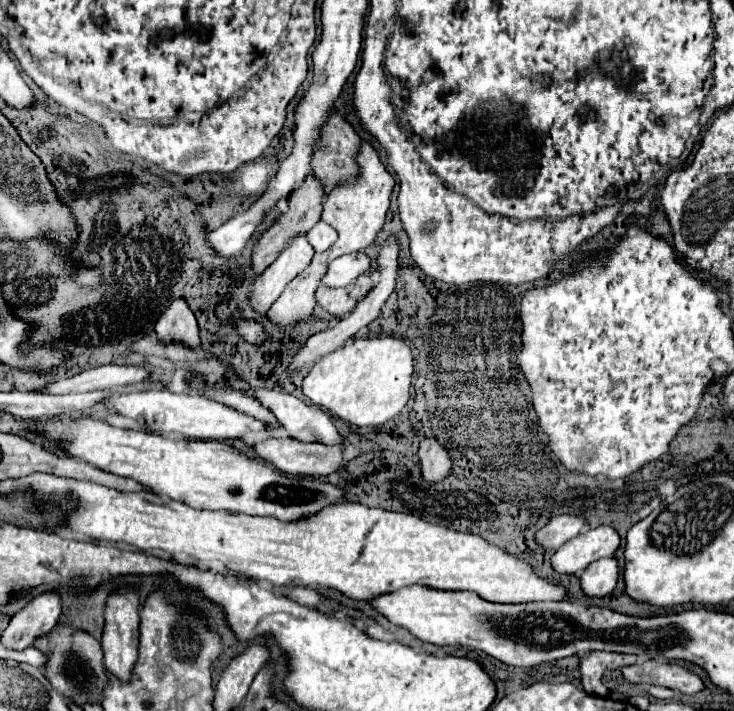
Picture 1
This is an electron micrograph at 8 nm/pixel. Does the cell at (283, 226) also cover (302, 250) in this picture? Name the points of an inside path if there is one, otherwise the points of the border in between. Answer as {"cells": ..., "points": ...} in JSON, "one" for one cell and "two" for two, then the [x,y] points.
{"cells":"two","points":[[257,276],[260,276],[266,270],[266,267],[271,265],[280,256],[280,253],[292,237],[300,233],[306,233]]}

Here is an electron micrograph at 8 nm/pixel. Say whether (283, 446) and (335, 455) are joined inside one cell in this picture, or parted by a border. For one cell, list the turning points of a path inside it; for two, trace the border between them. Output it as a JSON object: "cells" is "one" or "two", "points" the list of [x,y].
{"cells":"one","points":[[309,462]]}

